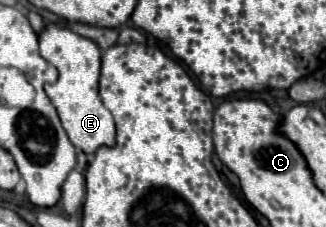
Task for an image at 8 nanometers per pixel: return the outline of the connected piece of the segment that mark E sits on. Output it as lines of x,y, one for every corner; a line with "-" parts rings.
45,22
45,28
39,32
39,50
41,56
51,62
59,72
59,80
55,84
47,84
45,92
57,108
71,144
77,151
85,154
93,154
99,146
111,146
115,142
115,122
111,112
103,106
99,98
99,46
93,40
75,34
67,26

